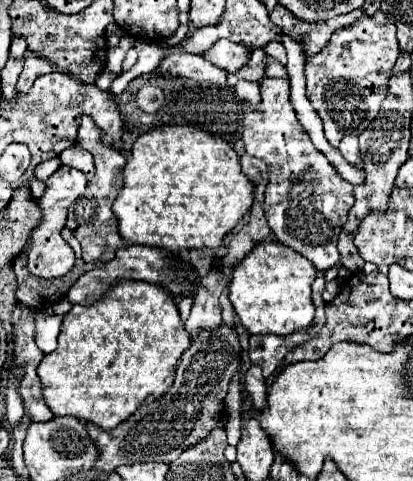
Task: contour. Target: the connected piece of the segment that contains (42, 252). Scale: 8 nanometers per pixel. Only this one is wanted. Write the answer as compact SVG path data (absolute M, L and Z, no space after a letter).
M61 166L53 176L47 178L45 184L47 184L45 194L39 200L39 206L43 210L43 218L41 218L39 226L33 230L33 246L29 252L29 272L35 276L55 279L66 275L75 264L75 254L73 254L71 246L61 238L59 230L65 226L67 208L85 190L87 180L83 174L79 174L79 170L69 168L69 166Z

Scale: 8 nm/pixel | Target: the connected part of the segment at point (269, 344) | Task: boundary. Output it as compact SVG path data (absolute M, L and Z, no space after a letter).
M323 272L317 274L311 290L313 290L313 304L317 308L315 318L311 322L311 326L303 332L293 332L289 336L273 336L273 334L265 334L265 336L251 336L249 338L249 358L253 364L263 368L263 378L269 378L277 366L281 364L281 360L291 352L291 348L299 346L301 342L309 340L325 322L325 302L321 298L321 292L325 288L325 280L323 280Z

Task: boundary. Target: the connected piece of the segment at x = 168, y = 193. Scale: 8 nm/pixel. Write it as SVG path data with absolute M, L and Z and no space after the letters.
M165 126L141 134L131 148L123 180L125 186L113 202L123 240L129 244L163 248L173 254L191 248L219 248L225 234L229 234L249 212L255 194L255 184L241 172L239 154L229 142L193 126Z

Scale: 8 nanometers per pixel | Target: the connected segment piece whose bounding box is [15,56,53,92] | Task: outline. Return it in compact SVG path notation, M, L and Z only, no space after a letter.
M37 56L25 58L25 68L23 68L23 72L21 72L21 76L19 76L17 84L15 84L17 92L27 92L39 76L43 76L43 74L47 74L51 70L53 70L53 66L49 62L45 62L43 58L37 58Z

